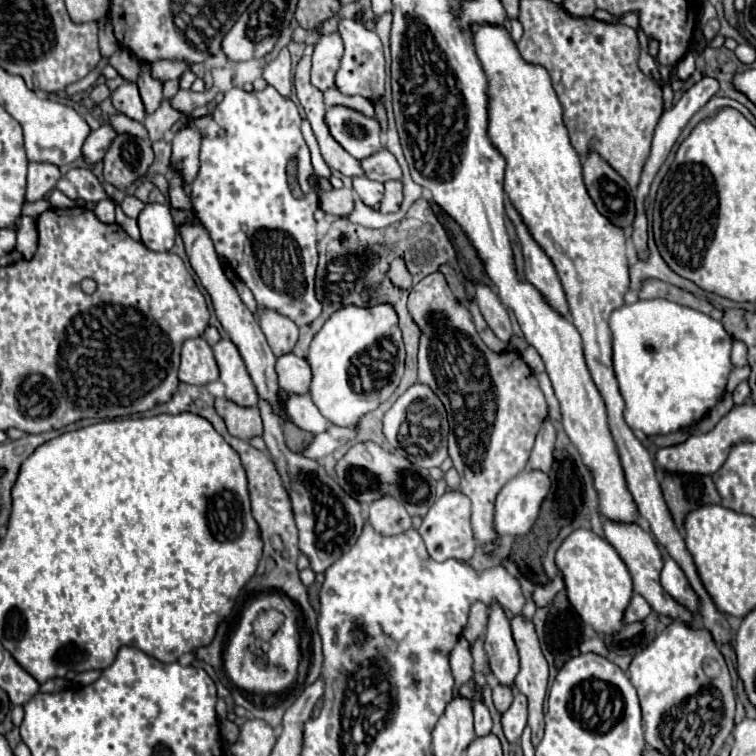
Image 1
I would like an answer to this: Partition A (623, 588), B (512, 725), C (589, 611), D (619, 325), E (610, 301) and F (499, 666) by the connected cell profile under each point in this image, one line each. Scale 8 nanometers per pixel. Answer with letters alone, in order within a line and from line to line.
A C
B
D
E
F

